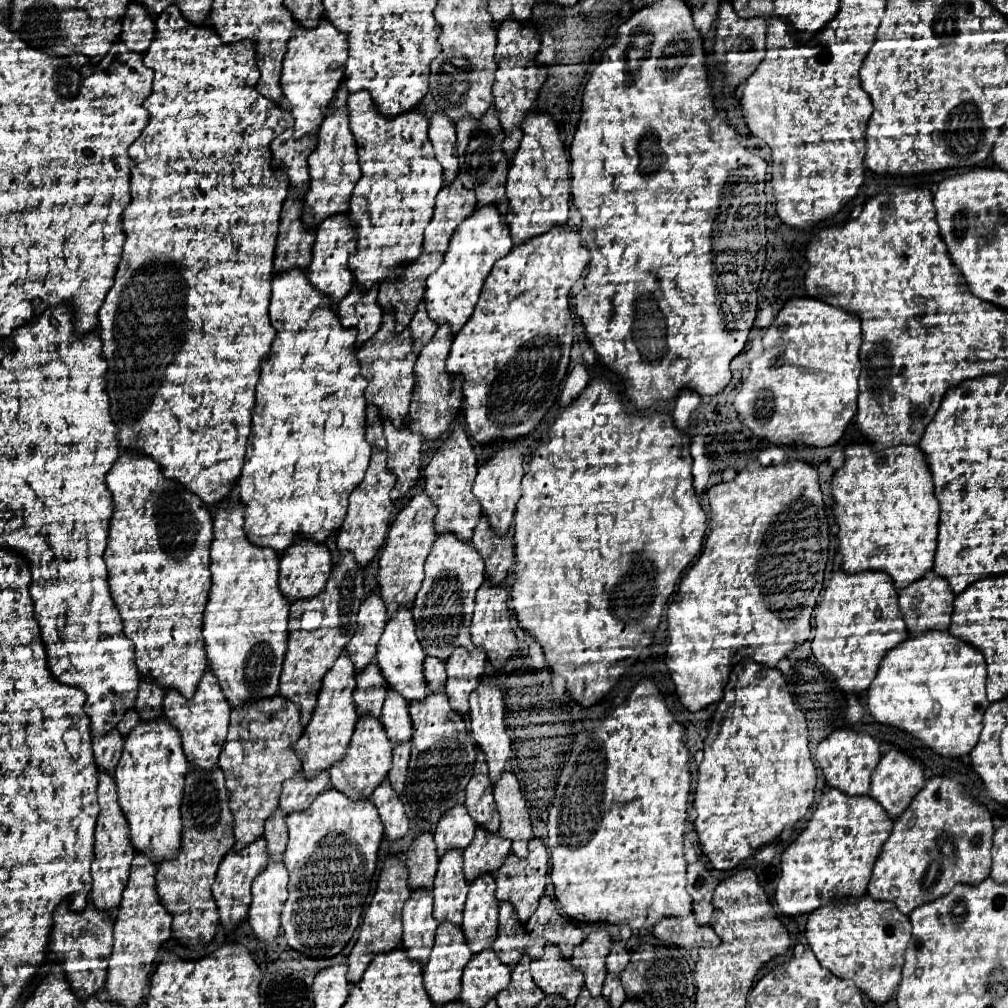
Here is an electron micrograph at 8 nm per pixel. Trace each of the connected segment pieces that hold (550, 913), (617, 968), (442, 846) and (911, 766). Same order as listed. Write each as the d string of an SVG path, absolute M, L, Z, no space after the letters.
M544 895L542 899L540 899L540 905L538 905L538 909L536 909L536 913L532 915L532 919L526 923L526 931L534 931L534 933L540 933L542 929L536 929L536 925L546 925L546 923L552 923L552 921L556 921L560 915L556 913L556 905L554 905L554 899L552 897L548 897L548 895Z
M614 941L612 943L612 951L606 957L608 973L614 973L614 975L622 973L622 969L628 965L628 961L630 961L630 951L624 947L622 941Z
M464 803L454 805L440 817L436 825L434 841L438 847L438 855L442 855L452 847L464 849L466 845L470 845L474 831L476 831L476 821L468 815L466 805Z
M892 747L872 773L870 795L896 819L924 785L924 769L906 751Z

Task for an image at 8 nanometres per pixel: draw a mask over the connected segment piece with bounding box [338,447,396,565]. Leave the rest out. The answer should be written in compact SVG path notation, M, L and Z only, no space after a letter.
M374 447L366 477L352 491L346 519L344 519L344 523L338 531L338 549L340 551L354 551L356 561L360 565L366 565L378 553L378 549L382 547L382 543L386 539L388 525L390 525L390 519L392 519L392 509L394 509L392 499L390 499L390 491L392 491L394 485L396 485L396 477L388 469L388 451Z

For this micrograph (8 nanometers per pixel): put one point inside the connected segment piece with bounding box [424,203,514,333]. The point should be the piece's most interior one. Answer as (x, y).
(452, 290)

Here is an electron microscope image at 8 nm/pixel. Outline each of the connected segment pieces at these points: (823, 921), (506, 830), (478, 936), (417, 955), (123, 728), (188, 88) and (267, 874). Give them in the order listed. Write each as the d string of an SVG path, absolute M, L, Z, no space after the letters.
M868 893L862 897L842 897L810 913L806 939L822 967L834 975L852 979L878 1005L888 1001L900 983L904 949L910 941L910 917L892 901L876 901Z
M504 771L494 783L494 799L500 813L500 835L512 841L530 841L532 827L528 803L514 771Z
M490 873L476 877L470 883L470 893L464 907L462 929L474 953L490 949L498 929L498 901L494 897L496 883Z
M420 887L410 893L410 899L404 903L402 921L404 921L404 937L402 937L404 949L408 951L410 959L426 963L438 927L438 921L432 915L430 889Z
M128 709L128 711L122 715L122 719L120 719L120 723L118 723L116 727L118 727L118 731L120 731L122 737L124 737L126 733L130 733L130 729L132 729L138 721L140 721L140 717L138 717L136 709Z
M130 1L128 9L126 9L126 15L124 15L124 21L122 21L122 33L120 33L120 39L126 43L128 49L134 49L136 53L144 53L148 47L150 51L144 55L144 63L154 69L154 89L152 93L144 99L144 109L150 113L150 121L146 125L146 129L142 131L142 135L128 147L128 155L132 157L134 161L134 167L130 169L132 171L132 189L130 189L130 195L132 195L132 203L126 207L126 211L122 213L122 229L126 233L126 243L124 243L124 253L122 253L122 259L120 259L120 265L118 265L118 271L116 271L116 277L114 277L114 285L112 289L108 291L106 299L104 299L104 305L100 307L98 311L98 331L100 331L100 337L102 337L102 355L106 357L106 363L108 363L108 373L106 373L106 379L108 379L108 395L110 395L110 413L118 425L118 441L120 441L120 447L124 449L136 449L138 453L144 453L144 455L150 455L156 463L160 463L164 475L168 479L176 479L180 481L182 485L186 485L192 493L196 493L198 497L202 497L202 501L206 505L216 505L220 499L224 499L234 481L240 477L240 469L242 469L242 461L244 461L244 453L246 453L246 439L250 435L250 421L252 421L252 409L254 409L254 387L256 387L256 381L258 381L258 369L260 369L260 361L266 359L270 353L270 345L276 337L276 329L272 327L270 323L270 317L268 317L268 303L270 303L270 279L272 279L272 271L274 271L274 249L276 249L276 237L278 237L278 223L280 223L280 209L282 209L282 203L288 195L288 187L290 187L290 181L288 181L288 173L286 173L286 167L280 165L280 167L274 167L274 161L272 161L272 151L270 151L270 141L274 137L278 137L286 127L288 123L294 121L292 113L280 105L276 105L274 101L266 99L260 91L256 91L256 83L258 83L258 67L256 67L256 59L254 59L254 41L238 41L238 43L222 43L216 35L214 29L206 27L206 25L190 25L190 21L186 21L182 17L182 11L178 9L178 5L170 5L162 11L162 15L156 15L156 35L154 35L154 17L148 13L148 9L144 5L140 5L138 1Z
M268 861L266 869L262 873L258 873L258 877L252 883L252 905L248 911L248 921L252 931L256 933L258 939L270 943L276 935L278 935L278 927L280 927L280 911L284 901L288 899L288 869L284 865L284 861Z

